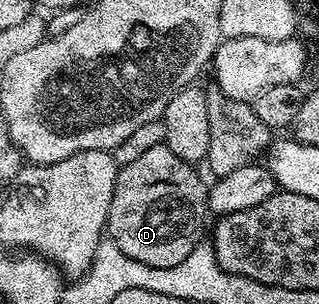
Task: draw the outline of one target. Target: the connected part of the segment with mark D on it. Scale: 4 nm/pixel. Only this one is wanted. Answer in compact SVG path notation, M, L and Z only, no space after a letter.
M164 143L153 146L153 150L141 154L141 158L120 167L105 232L114 244L121 246L121 254L125 254L127 259L145 262L145 266L154 268L168 268L177 266L177 262L185 262L185 258L193 254L209 228L209 188L206 183L203 185L202 178L195 171L196 165L177 158L177 154L173 154L173 150L169 150Z

